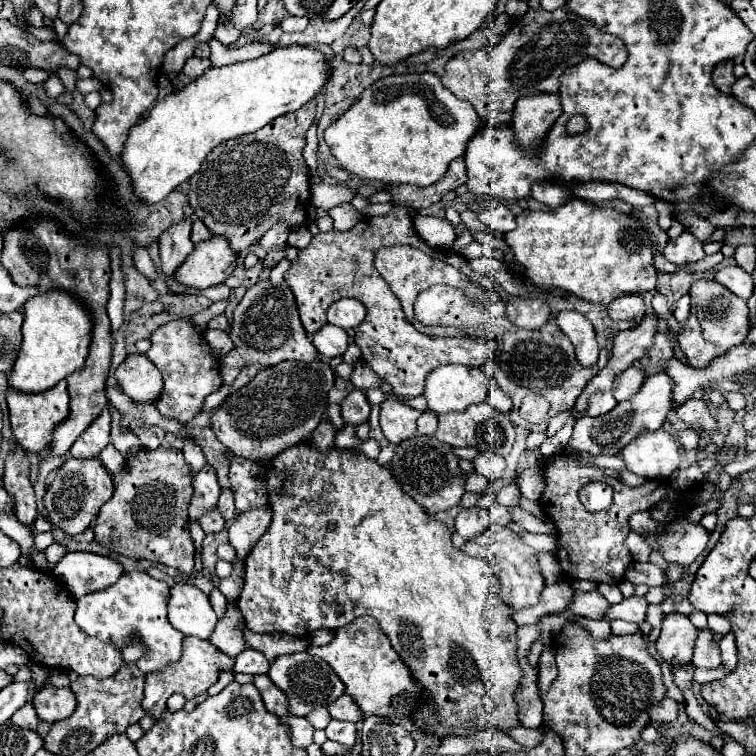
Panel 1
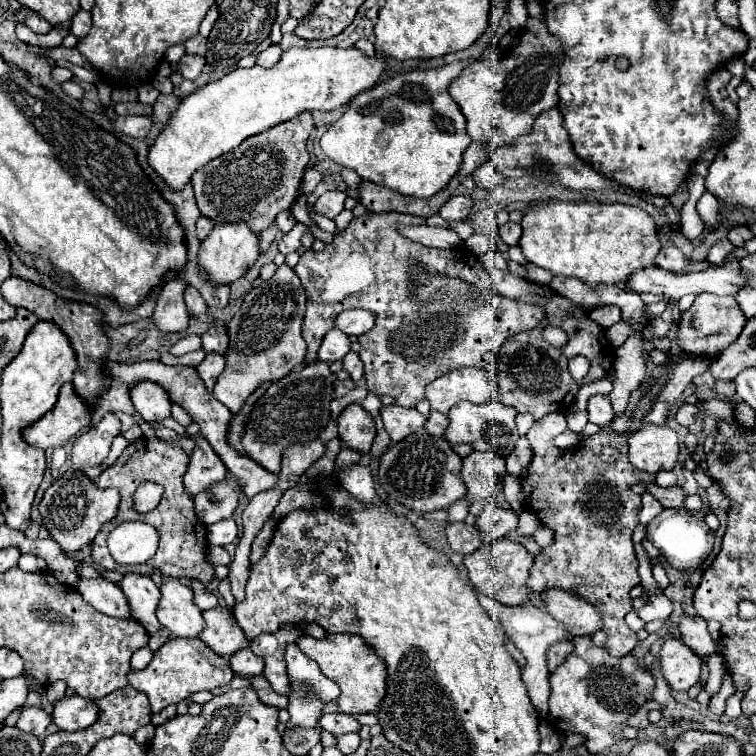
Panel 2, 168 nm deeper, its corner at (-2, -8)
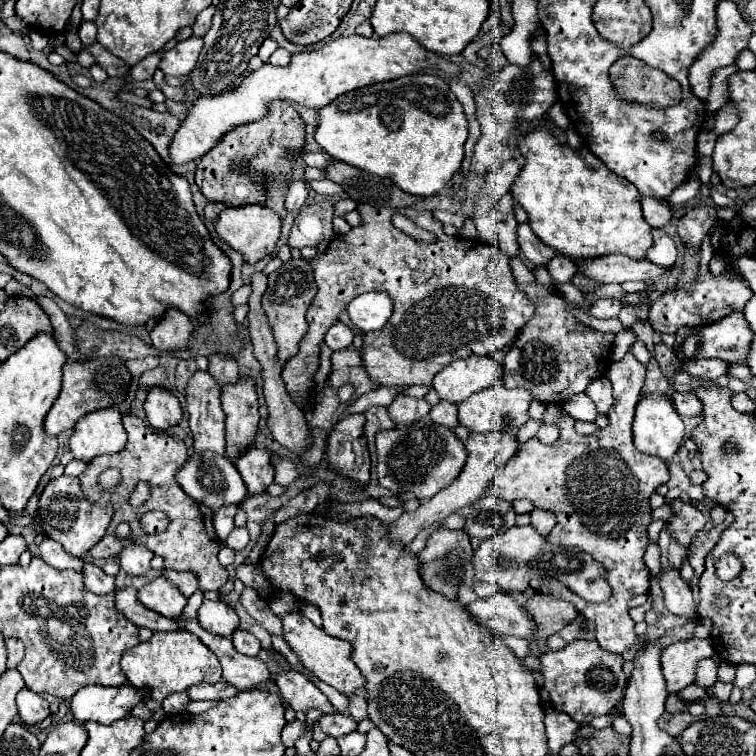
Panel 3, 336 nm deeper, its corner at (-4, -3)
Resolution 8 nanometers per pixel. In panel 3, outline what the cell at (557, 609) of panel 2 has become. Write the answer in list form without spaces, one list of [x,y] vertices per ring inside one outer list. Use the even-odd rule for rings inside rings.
[[[535,593],[525,607],[531,613],[533,621],[537,623],[537,637],[535,637],[537,643],[545,643],[549,635],[561,631],[579,615],[569,601],[561,601],[545,593]]]

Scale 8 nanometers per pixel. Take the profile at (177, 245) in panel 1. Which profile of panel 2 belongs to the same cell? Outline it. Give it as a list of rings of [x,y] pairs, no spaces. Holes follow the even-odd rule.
[[[169,280],[163,284],[155,304],[153,322],[163,334],[183,332],[189,326],[189,312],[183,300],[185,284],[181,280]]]

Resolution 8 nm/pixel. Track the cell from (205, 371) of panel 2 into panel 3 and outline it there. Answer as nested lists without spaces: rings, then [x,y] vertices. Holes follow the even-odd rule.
[[[197,371],[187,383],[187,411],[195,453],[213,451],[221,457],[225,455],[225,413],[221,409],[219,389],[209,371]]]

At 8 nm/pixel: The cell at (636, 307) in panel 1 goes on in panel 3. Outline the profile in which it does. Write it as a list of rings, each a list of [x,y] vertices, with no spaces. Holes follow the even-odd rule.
[[[597,299],[591,305],[589,313],[597,319],[609,319],[609,317],[617,317],[621,307],[623,307],[623,303],[619,299]]]

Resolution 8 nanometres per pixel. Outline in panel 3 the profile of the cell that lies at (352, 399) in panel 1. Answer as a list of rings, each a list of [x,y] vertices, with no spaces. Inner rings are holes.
[[[355,413],[343,417],[329,433],[325,453],[331,469],[367,485],[371,457],[365,439],[365,415]]]

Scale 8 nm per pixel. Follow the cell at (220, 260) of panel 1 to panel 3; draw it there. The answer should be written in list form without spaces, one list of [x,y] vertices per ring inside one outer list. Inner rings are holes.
[[[261,205],[229,207],[229,209],[223,209],[223,213],[219,215],[215,223],[215,231],[223,243],[227,243],[229,247],[233,247],[237,253],[243,255],[245,263],[257,263],[259,259],[267,257],[275,249],[275,243],[281,235],[281,219],[277,213]]]

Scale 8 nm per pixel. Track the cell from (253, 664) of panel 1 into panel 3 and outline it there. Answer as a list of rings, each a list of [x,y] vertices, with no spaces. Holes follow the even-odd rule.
[[[237,629],[235,633],[233,633],[233,645],[235,645],[235,649],[241,653],[241,655],[249,655],[249,657],[257,657],[259,655],[259,651],[261,651],[261,647],[259,647],[259,641],[251,635],[251,633],[247,633],[247,631],[241,631],[241,629]]]

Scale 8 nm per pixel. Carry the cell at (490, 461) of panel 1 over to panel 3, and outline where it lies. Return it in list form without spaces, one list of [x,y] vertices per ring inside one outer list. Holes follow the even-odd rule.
[[[471,433],[469,439],[465,441],[465,447],[467,447],[467,463],[465,463],[463,471],[459,473],[459,477],[447,489],[439,491],[435,497],[431,497],[427,501],[421,501],[421,507],[415,513],[403,513],[395,523],[387,525],[389,537],[393,541],[399,541],[399,543],[407,545],[407,543],[411,543],[415,539],[415,535],[423,527],[427,527],[427,525],[431,525],[435,521],[441,521],[447,515],[451,515],[451,513],[479,501],[487,493],[487,487],[491,485],[491,481],[493,481],[495,473],[499,471],[499,467],[503,467],[513,457],[513,453],[517,449],[517,441],[513,437],[503,437],[503,433],[487,433],[487,435]]]

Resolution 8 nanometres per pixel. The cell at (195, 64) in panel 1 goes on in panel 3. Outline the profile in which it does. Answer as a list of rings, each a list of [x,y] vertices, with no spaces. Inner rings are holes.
[[[189,37],[187,41],[177,43],[175,47],[171,47],[163,59],[159,69],[165,75],[173,75],[173,77],[187,77],[187,73],[191,73],[197,65],[197,57],[201,53],[203,47],[203,39],[201,37]]]

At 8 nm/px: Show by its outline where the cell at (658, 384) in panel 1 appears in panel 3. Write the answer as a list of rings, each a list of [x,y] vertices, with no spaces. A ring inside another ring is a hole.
[[[731,313],[731,317],[723,317],[723,321],[715,321],[711,325],[703,325],[699,329],[695,327],[683,327],[679,329],[679,333],[675,333],[677,337],[677,347],[683,353],[683,361],[685,359],[707,359],[707,357],[717,357],[717,359],[725,359],[727,363],[743,363],[747,359],[747,349],[749,343],[753,339],[753,333],[749,331],[749,325],[743,317],[743,313]]]

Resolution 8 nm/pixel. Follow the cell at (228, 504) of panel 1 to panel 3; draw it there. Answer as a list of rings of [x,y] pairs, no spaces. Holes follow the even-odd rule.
[[[233,527],[233,531],[229,533],[229,537],[225,539],[225,545],[239,551],[243,549],[245,545],[249,543],[249,533],[247,533],[247,527]]]

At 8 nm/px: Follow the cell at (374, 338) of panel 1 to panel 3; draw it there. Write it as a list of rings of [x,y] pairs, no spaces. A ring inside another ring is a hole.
[[[359,205],[357,211],[361,213],[361,225],[353,227],[345,237],[335,237],[325,253],[309,259],[309,265],[315,273],[315,283],[319,287],[311,301],[311,307],[307,309],[309,331],[299,345],[299,353],[283,367],[281,373],[287,391],[295,399],[295,403],[307,405],[309,401],[309,395],[313,391],[313,373],[319,367],[319,345],[323,343],[327,329],[345,311],[347,301],[365,291],[385,291],[393,301],[393,315],[389,323],[379,331],[363,335],[363,365],[369,377],[383,387],[431,385],[433,377],[453,359],[491,355],[493,351],[511,345],[517,337],[517,331],[535,313],[535,305],[521,291],[517,291],[509,267],[509,257],[499,247],[445,235],[441,221],[437,221],[429,211],[405,209],[405,217],[411,219],[417,227],[433,233],[437,239],[435,243],[421,243],[415,237],[393,227],[391,217],[395,209],[375,209],[371,205]]]

